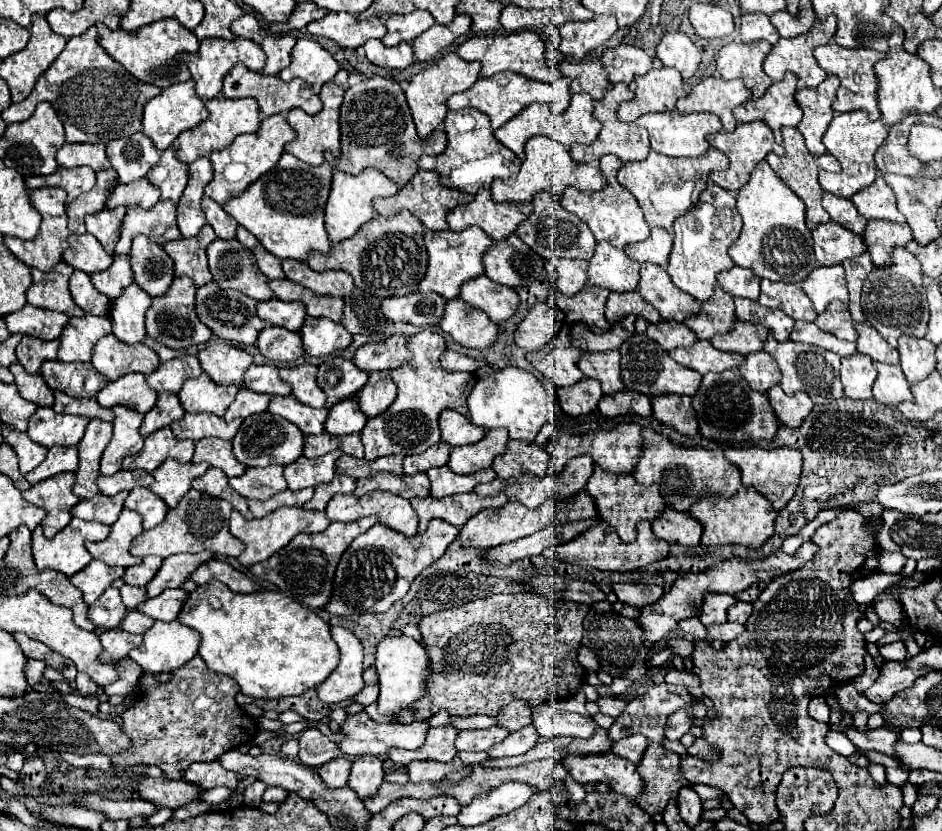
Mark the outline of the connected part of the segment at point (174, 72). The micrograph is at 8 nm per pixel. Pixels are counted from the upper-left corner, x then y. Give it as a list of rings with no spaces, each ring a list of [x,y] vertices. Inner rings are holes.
[[[160,19],[154,21],[150,25],[144,25],[136,31],[124,31],[124,29],[108,29],[104,25],[96,25],[100,39],[98,43],[102,45],[102,49],[114,59],[118,61],[130,75],[134,75],[138,81],[156,85],[160,89],[170,87],[174,83],[182,83],[190,79],[190,71],[188,67],[178,59],[178,53],[196,53],[200,43],[196,39],[196,35],[192,31],[188,31],[186,27],[182,27],[176,19]]]

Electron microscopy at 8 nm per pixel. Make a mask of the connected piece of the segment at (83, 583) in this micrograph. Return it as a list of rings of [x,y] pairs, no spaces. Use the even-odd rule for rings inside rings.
[[[90,561],[88,567],[72,575],[70,581],[84,593],[84,601],[92,605],[112,585],[112,581],[120,579],[122,575],[124,575],[124,569],[120,567],[108,567],[100,561]]]

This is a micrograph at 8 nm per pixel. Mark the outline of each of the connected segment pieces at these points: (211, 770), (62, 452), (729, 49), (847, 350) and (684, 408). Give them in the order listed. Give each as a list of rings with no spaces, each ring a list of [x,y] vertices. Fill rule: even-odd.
[[[210,761],[210,763],[192,763],[186,771],[184,771],[184,779],[188,783],[196,783],[196,785],[204,785],[204,789],[212,789],[218,785],[224,787],[236,787],[236,773],[224,769],[220,765],[220,761]]]
[[[56,445],[56,447],[50,447],[46,459],[36,469],[26,473],[24,477],[30,485],[34,485],[38,481],[44,481],[44,479],[58,475],[58,473],[64,473],[64,471],[74,473],[76,469],[78,469],[78,449]]]
[[[752,41],[752,43],[728,43],[720,49],[718,55],[718,71],[724,79],[742,77],[754,97],[766,93],[772,85],[772,79],[764,73],[762,63],[770,53],[768,41]]]
[[[796,321],[794,323],[794,329],[790,333],[790,339],[792,341],[802,341],[802,343],[810,343],[810,345],[816,345],[816,347],[822,347],[822,349],[828,349],[828,351],[834,351],[838,353],[840,357],[846,357],[846,355],[852,355],[856,351],[856,345],[850,343],[850,341],[842,341],[838,337],[834,337],[832,333],[826,333],[822,329],[818,329],[814,323],[810,321]]]
[[[662,393],[652,397],[652,413],[660,423],[672,425],[682,435],[696,435],[698,421],[692,409],[692,399],[688,395]]]

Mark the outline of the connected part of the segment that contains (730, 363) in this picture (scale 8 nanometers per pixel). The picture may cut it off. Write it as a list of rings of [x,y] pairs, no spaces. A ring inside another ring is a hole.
[[[698,339],[690,349],[688,347],[676,347],[676,349],[670,351],[670,355],[680,365],[684,365],[688,369],[694,369],[702,375],[708,373],[708,371],[720,373],[720,371],[732,369],[732,367],[740,365],[740,361],[744,361],[744,355],[714,349],[710,345],[710,341],[702,341],[702,339]]]

